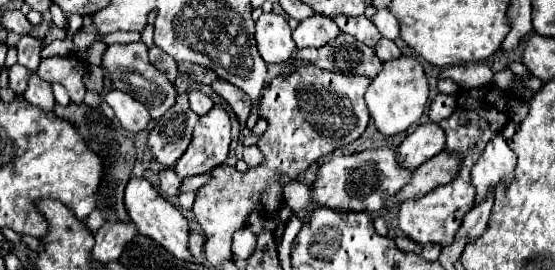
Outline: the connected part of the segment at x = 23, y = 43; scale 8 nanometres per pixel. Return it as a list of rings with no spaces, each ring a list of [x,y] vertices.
[[[26,34],[16,44],[16,50],[18,50],[18,64],[28,68],[30,72],[36,72],[38,70],[38,62],[40,62],[40,50],[42,50],[40,40],[36,40],[34,36]]]

